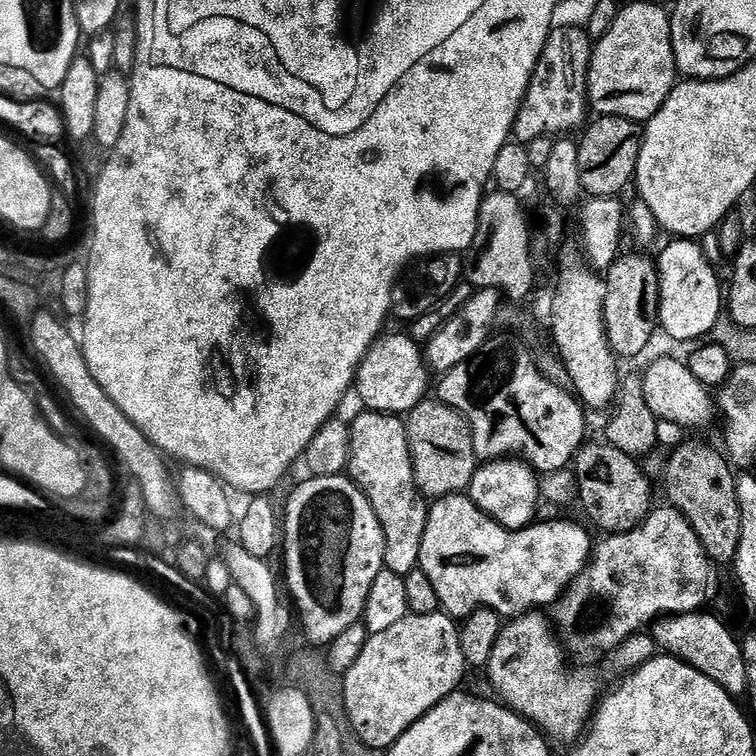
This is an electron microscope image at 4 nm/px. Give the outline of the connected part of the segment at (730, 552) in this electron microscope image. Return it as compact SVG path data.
M686 438L673 447L669 454L671 456L664 472L664 486L669 505L679 510L690 522L691 528L699 538L701 551L707 554L712 563L717 565L733 563L736 559L738 542L741 541L741 507L738 506L737 477L729 459L720 450L718 452L710 445L691 438Z

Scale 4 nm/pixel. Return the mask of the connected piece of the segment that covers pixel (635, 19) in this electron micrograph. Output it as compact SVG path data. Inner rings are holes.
M628 4L617 11L606 34L593 45L588 66L588 101L597 115L645 124L664 104L678 82L672 46L672 18L656 4Z

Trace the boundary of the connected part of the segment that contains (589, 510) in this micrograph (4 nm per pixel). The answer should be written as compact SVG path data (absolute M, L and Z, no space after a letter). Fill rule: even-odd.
M600 442L600 444L585 443L584 447L576 453L574 471L580 487L578 504L579 507L584 507L585 514L601 528L601 533L629 532L630 529L637 528L652 511L654 507L652 484L648 481L647 474L636 464L639 464L637 457L628 456L607 442Z

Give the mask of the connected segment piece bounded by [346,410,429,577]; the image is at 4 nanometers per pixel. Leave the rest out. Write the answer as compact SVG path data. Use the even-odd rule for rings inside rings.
M364 410L361 413L361 416L356 421L351 421L350 424L352 445L350 446L350 458L346 472L366 494L366 498L384 531L384 567L403 577L410 574L419 565L429 505L426 503L425 497L420 495L414 478L414 466L408 445L407 423L399 415L387 412Z

